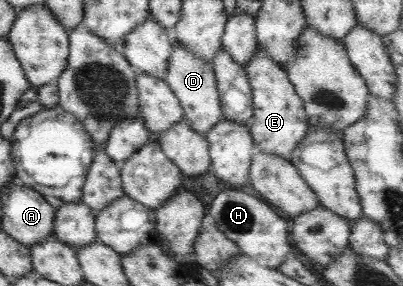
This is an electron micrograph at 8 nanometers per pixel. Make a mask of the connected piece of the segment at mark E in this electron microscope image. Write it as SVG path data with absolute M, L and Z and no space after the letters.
M257 48L244 68L252 90L253 113L248 127L256 151L289 159L291 152L309 132L310 126L302 99L296 94L284 68L274 62L263 48Z

